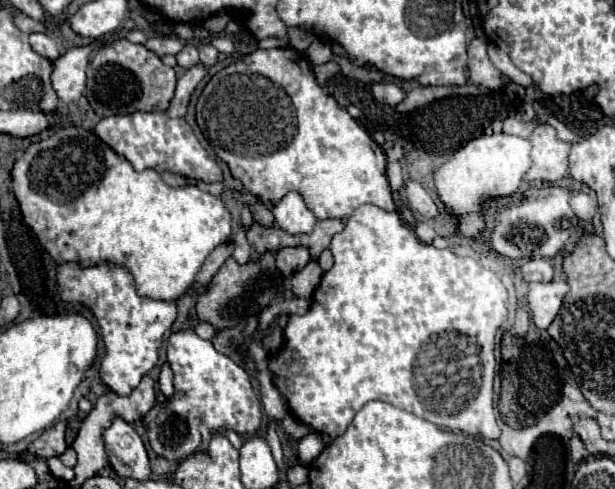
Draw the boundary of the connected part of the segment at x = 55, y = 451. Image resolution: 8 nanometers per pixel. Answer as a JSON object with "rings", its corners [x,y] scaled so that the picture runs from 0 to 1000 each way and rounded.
{"rings":[[[96,859],[93,867],[86,867],[83,875],[76,875],[63,896],[57,896],[50,904],[50,912],[44,916],[44,924],[57,928],[57,933],[67,933],[67,937],[99,933],[109,920],[106,879],[109,879],[109,863]]]}

